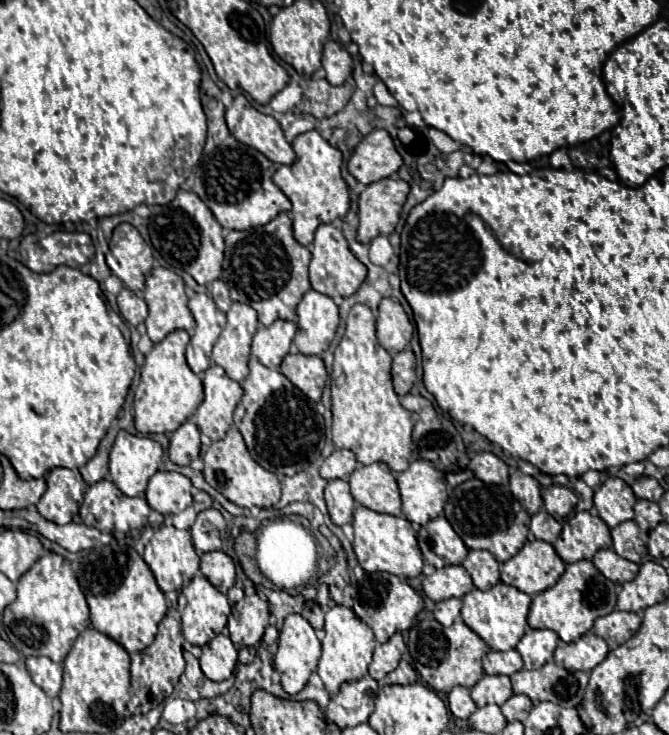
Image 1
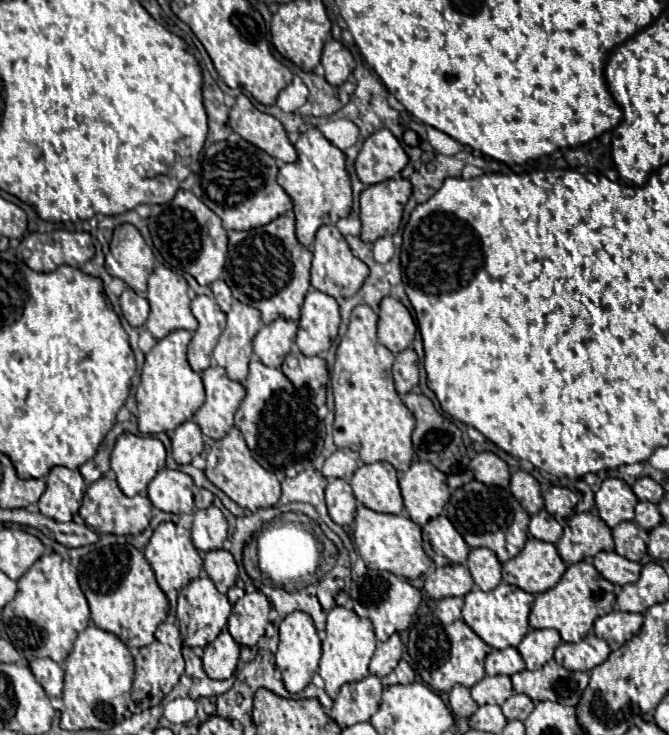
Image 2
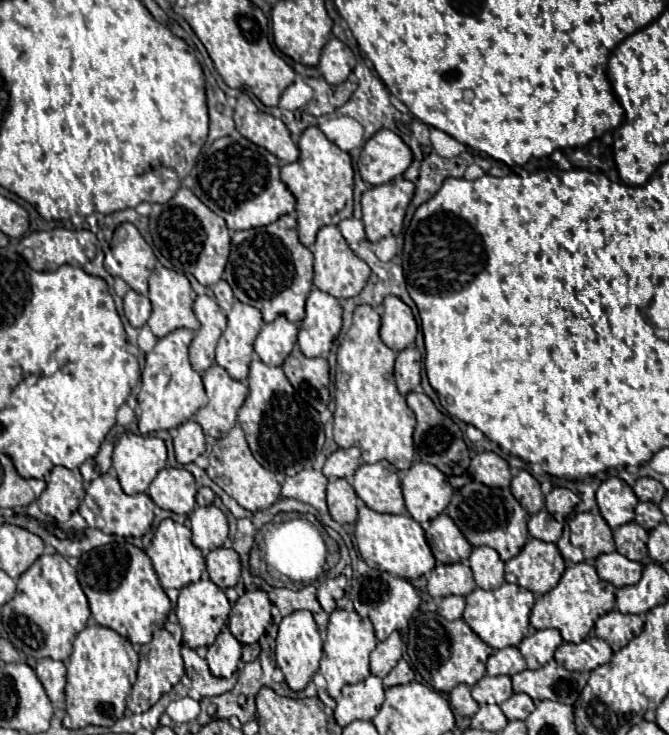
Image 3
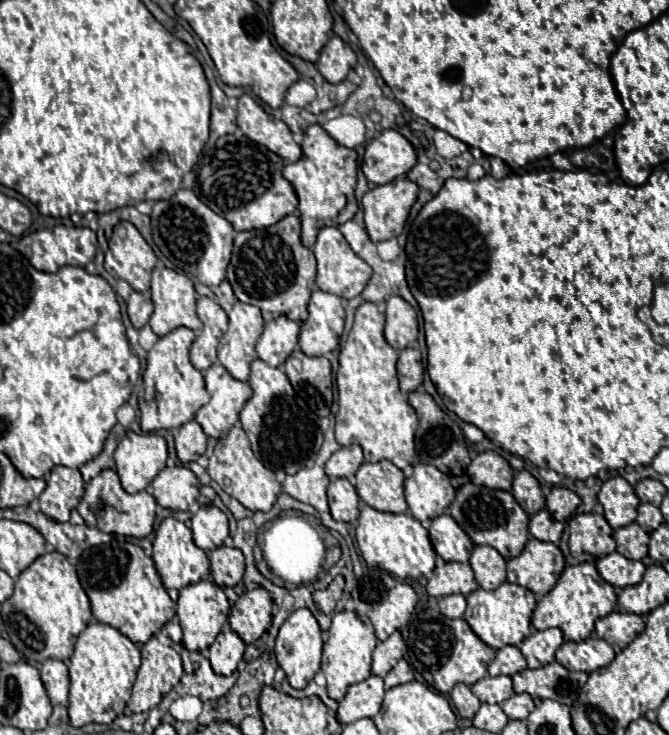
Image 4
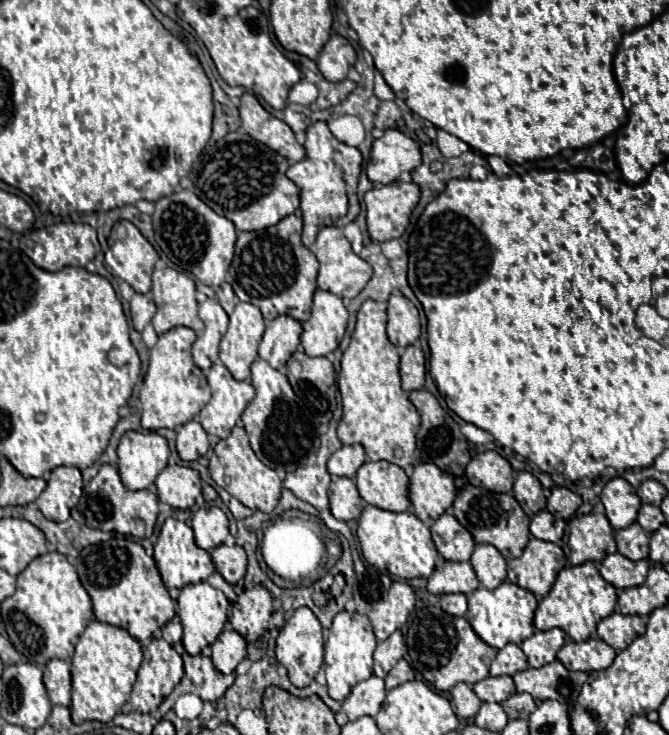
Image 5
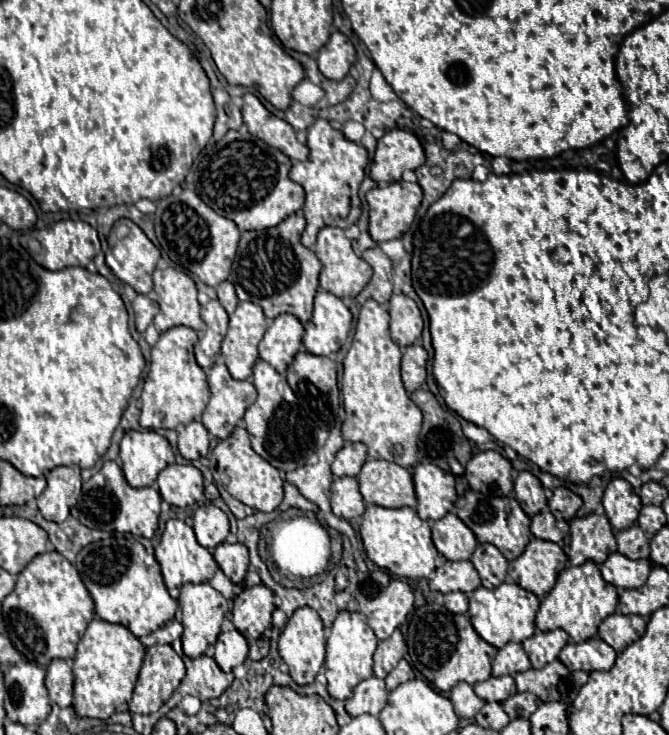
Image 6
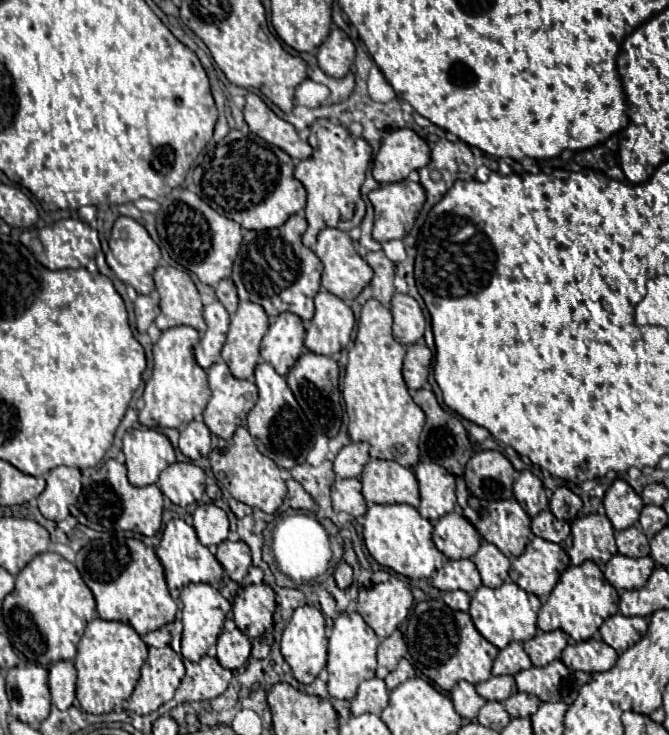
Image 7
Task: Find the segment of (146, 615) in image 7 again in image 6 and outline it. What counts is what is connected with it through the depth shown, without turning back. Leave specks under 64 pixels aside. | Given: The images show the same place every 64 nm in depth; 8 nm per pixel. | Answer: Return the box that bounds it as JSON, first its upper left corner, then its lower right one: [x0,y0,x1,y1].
[76,534,176,638]

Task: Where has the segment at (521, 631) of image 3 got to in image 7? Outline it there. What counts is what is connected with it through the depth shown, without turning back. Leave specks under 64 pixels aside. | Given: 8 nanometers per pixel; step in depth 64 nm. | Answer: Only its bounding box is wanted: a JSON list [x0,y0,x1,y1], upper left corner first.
[468,584,540,648]

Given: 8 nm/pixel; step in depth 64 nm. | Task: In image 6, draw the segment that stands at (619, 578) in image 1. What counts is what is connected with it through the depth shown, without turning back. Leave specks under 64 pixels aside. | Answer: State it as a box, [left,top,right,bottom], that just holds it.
[600,552,650,588]

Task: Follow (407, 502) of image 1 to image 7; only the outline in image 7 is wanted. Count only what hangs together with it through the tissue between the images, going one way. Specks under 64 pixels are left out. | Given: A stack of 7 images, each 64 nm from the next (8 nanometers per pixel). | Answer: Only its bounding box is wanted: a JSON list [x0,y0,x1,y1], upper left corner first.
[414,460,456,522]

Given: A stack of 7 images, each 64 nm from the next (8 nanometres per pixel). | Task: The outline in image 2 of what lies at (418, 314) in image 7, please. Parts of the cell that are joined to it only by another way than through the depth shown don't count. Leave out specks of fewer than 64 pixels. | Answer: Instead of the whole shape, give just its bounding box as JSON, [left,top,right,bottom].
[378,296,416,354]

